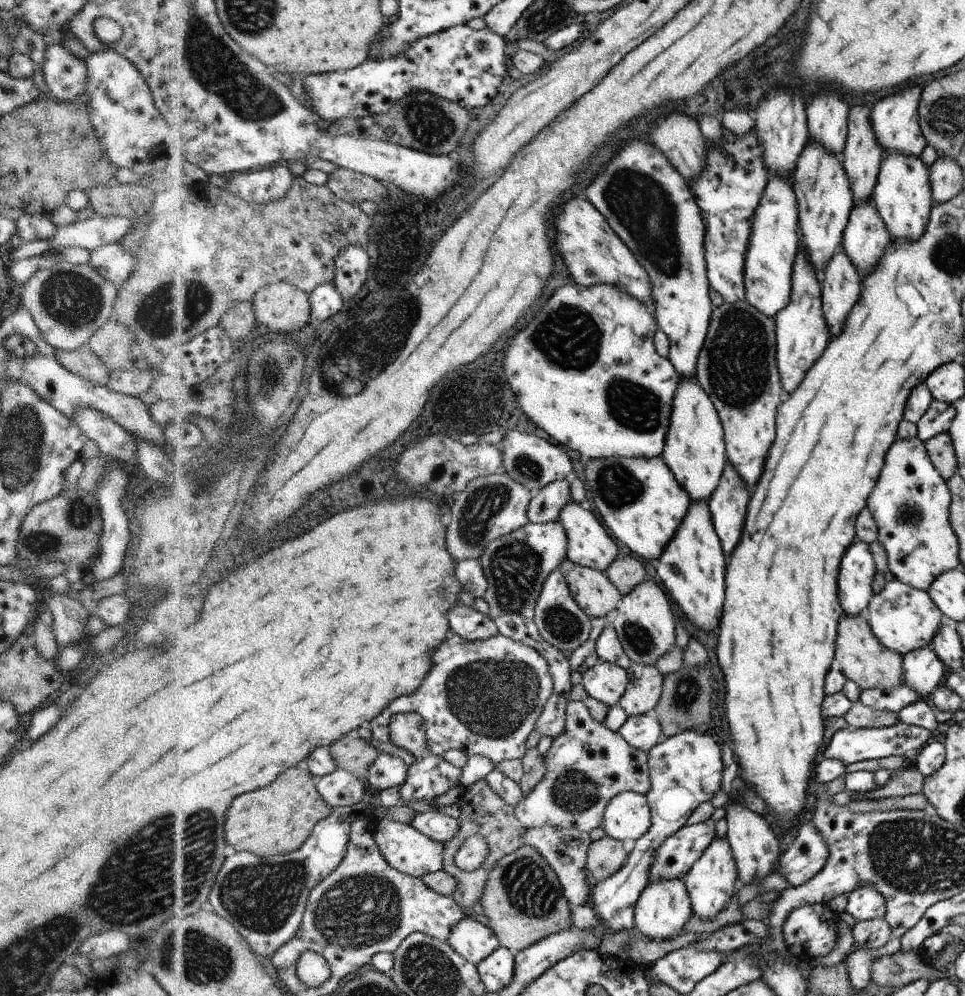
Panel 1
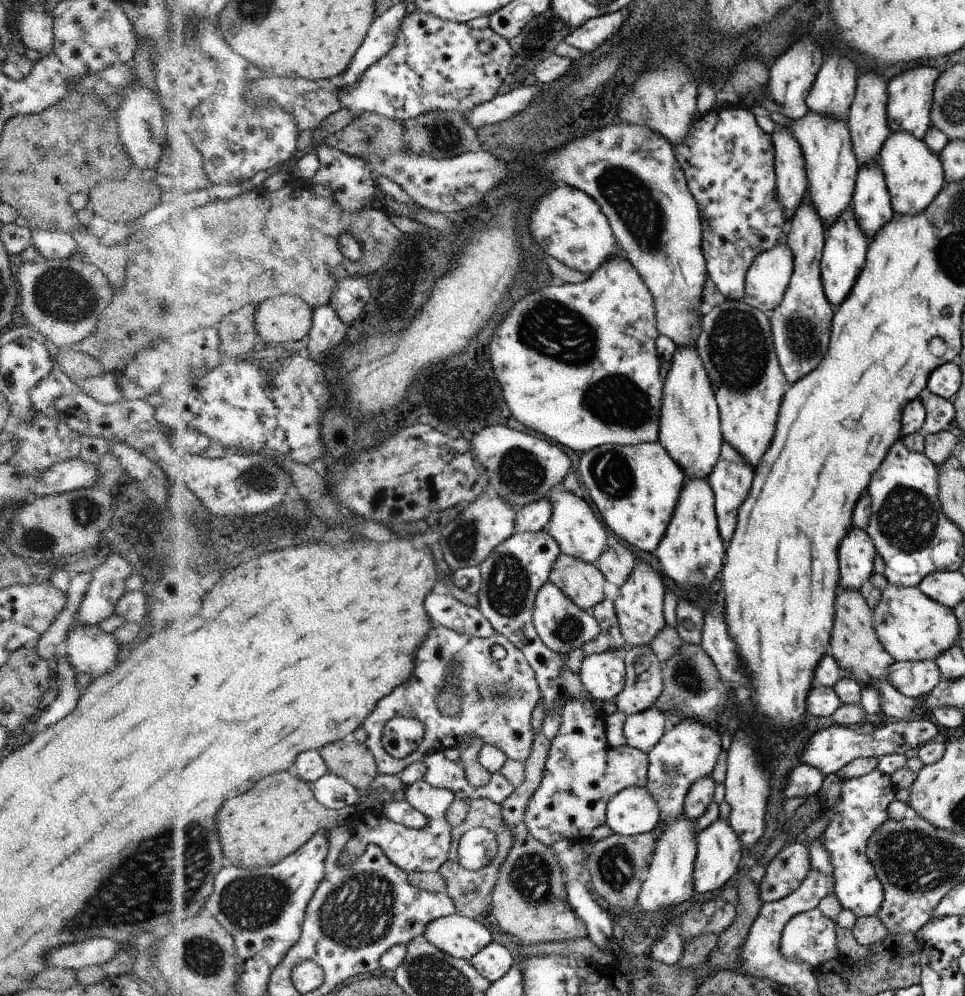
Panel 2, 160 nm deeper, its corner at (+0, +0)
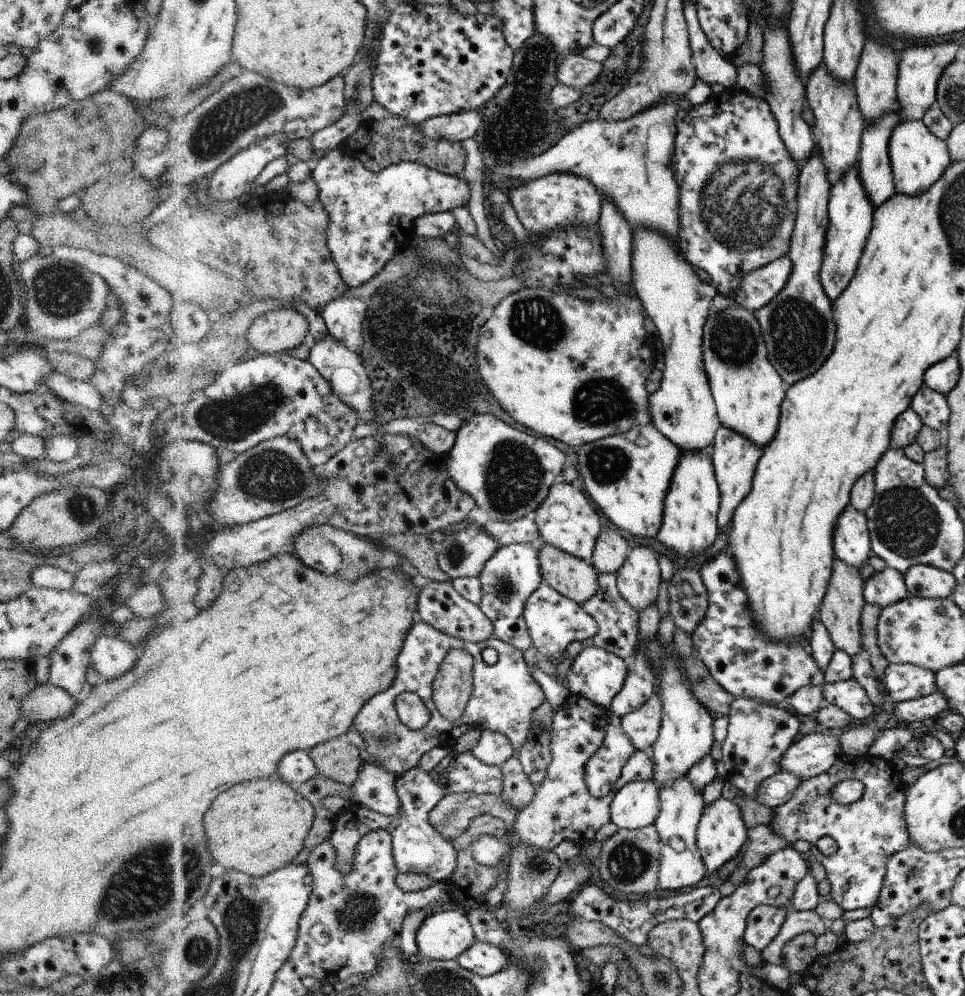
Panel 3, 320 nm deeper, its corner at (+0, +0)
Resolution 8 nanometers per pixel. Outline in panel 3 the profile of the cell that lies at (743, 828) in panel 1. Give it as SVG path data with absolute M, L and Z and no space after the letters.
M744 697L735 698L727 717L729 723L726 738L722 741L720 777L738 787L743 797L755 800L762 782L781 771L780 762L791 748L800 722L788 712L788 708L778 708Z

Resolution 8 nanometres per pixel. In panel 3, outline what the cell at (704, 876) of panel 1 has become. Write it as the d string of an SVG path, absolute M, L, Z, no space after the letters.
M721 796L713 803L704 806L702 818L697 826L697 845L704 856L708 874L716 872L742 850L748 838L747 829L743 814L735 802Z

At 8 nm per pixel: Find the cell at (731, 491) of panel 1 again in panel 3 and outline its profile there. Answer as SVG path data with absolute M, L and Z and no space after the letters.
M720 426L716 432L714 445L710 446L710 452L713 457L713 467L716 471L718 486L721 489L720 512L718 513L718 526L721 526L725 531L726 526L732 520L732 514L736 510L736 506L748 496L750 486L752 486L752 476L754 476L754 468L758 458L762 456L762 450L750 442L743 434L738 434L738 431Z

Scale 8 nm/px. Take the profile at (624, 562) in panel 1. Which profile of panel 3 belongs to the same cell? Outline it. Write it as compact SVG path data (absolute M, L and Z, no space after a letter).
M606 527L601 530L601 534L597 538L590 563L598 574L616 573L630 551L628 542L618 529Z

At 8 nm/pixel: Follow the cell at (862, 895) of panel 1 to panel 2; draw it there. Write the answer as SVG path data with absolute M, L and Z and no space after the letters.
M878 768L868 774L858 778L841 780L840 798L833 806L823 808L823 816L828 818L828 825L821 834L823 842L832 856L834 866L833 874L835 878L833 892L838 897L840 904L844 909L851 910L857 917L865 917L880 913L881 906L885 902L885 889L880 880L876 877L874 866L868 857L866 857L866 842L872 838L872 834L888 821L888 804L894 800L894 784L892 784L891 775L882 773Z

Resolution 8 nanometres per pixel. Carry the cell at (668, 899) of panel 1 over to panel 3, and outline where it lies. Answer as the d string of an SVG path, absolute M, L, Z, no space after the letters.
M688 776L662 786L661 814L654 822L663 844L659 860L659 881L657 882L657 888L660 890L672 892L672 890L694 888L702 878L708 875L704 856L697 845L697 826L702 818L705 805L702 790L698 790Z

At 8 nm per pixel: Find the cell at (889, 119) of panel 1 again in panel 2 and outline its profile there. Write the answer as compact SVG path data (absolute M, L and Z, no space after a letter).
M916 66L890 80L888 84L888 119L893 131L906 131L923 140L926 131L932 126L930 115L933 102L936 100L933 97L938 78L936 74L938 72L934 66Z

